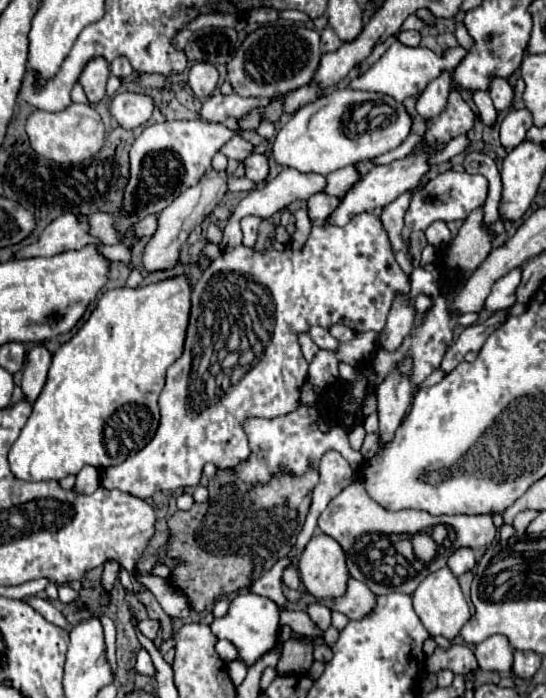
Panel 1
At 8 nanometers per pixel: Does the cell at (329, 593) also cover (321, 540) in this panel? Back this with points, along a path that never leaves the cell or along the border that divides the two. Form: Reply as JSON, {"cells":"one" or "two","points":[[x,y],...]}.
{"cells":"one","points":[[325,584],[321,558]]}

